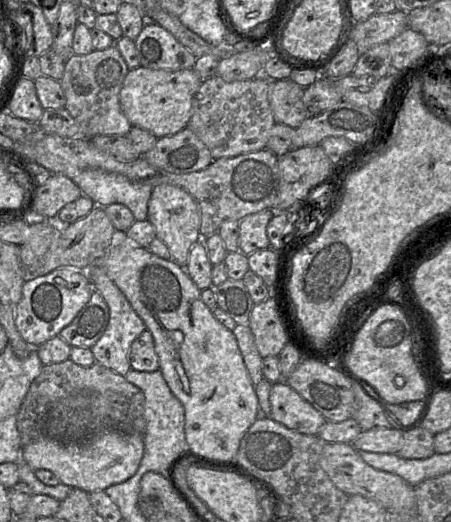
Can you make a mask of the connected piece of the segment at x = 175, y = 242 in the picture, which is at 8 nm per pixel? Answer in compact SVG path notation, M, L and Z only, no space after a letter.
M159 184L153 188L148 202L148 220L155 228L156 237L168 247L172 260L185 268L191 247L202 240L201 215L196 200L179 186Z

